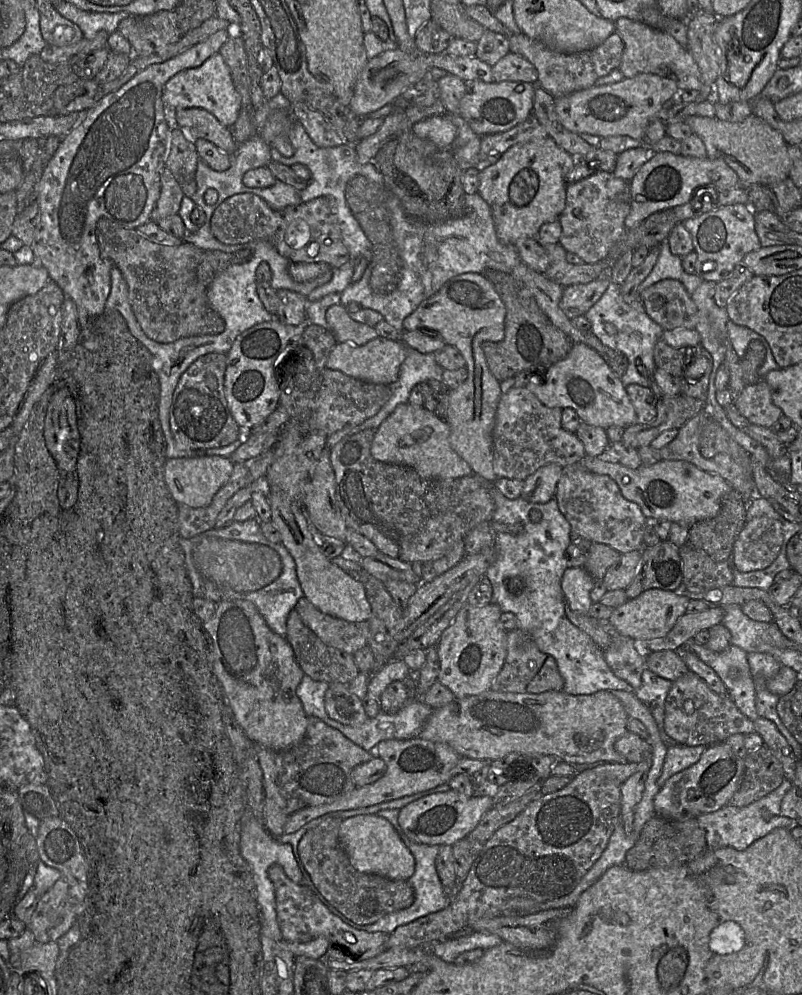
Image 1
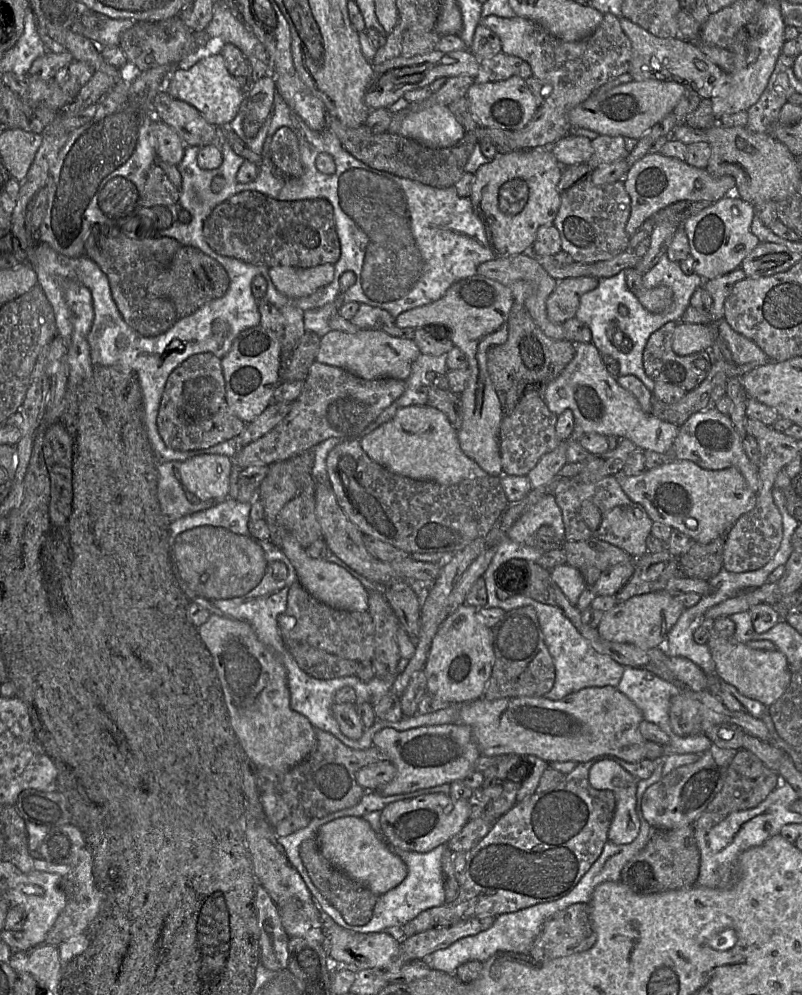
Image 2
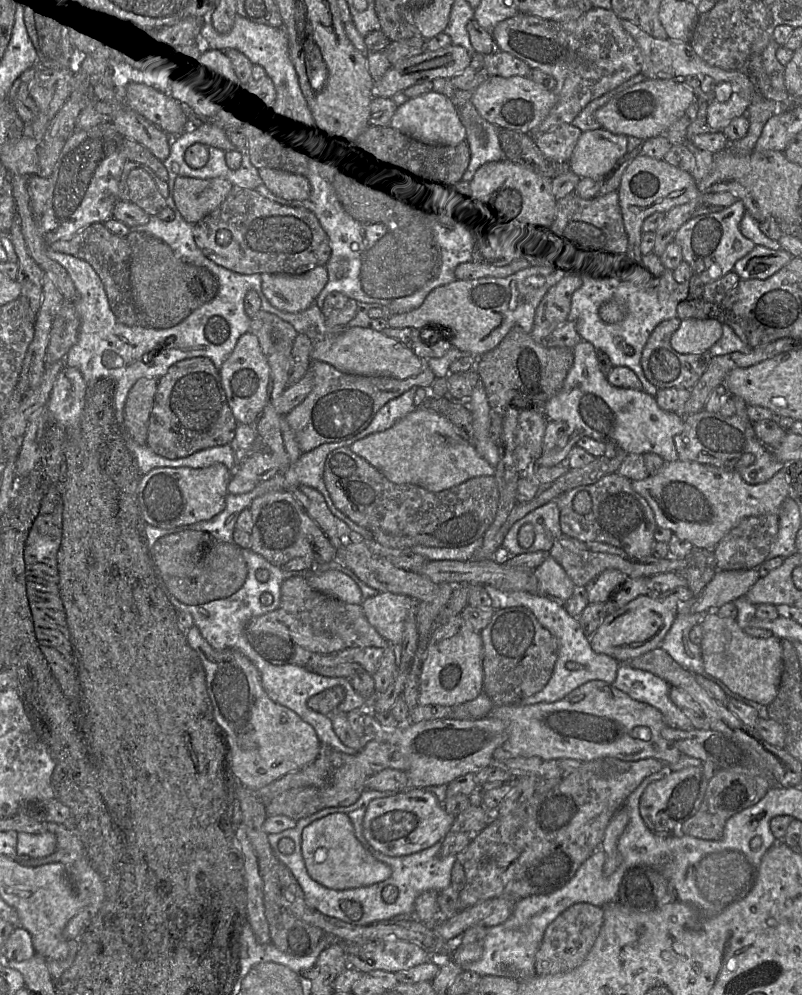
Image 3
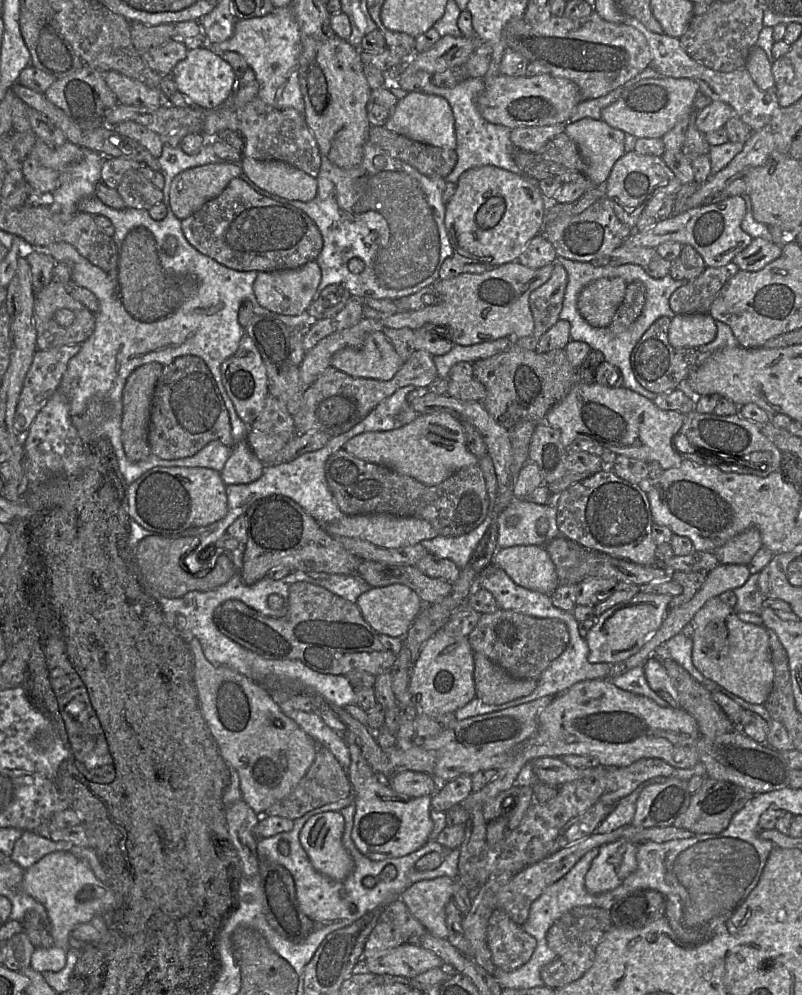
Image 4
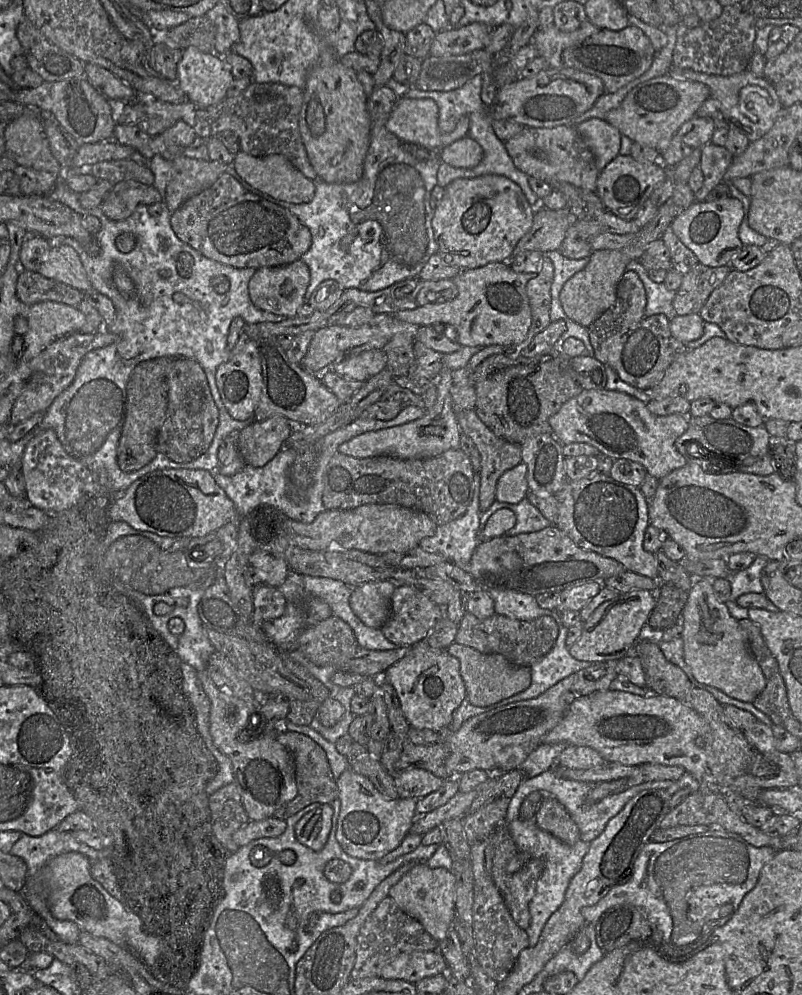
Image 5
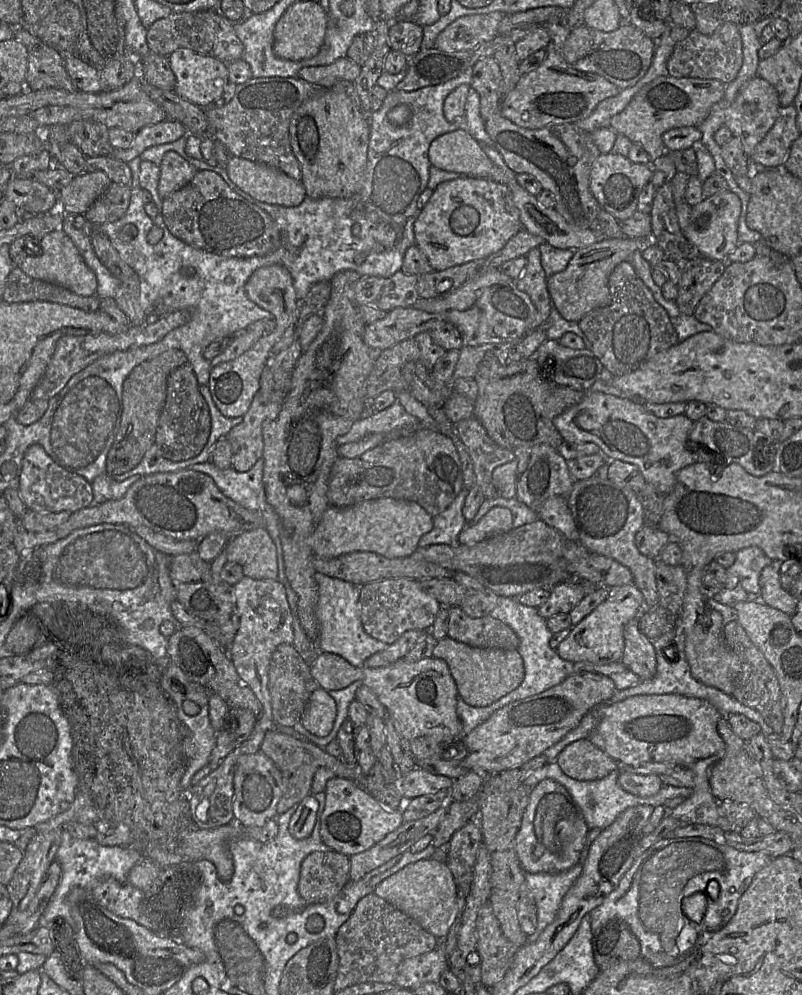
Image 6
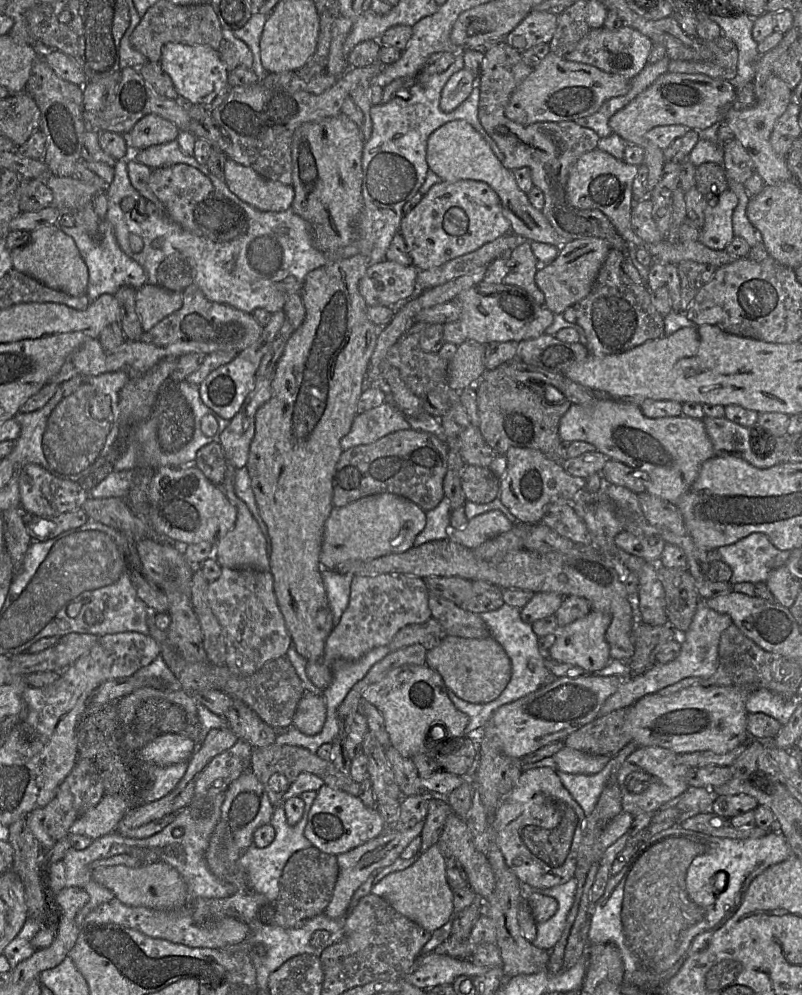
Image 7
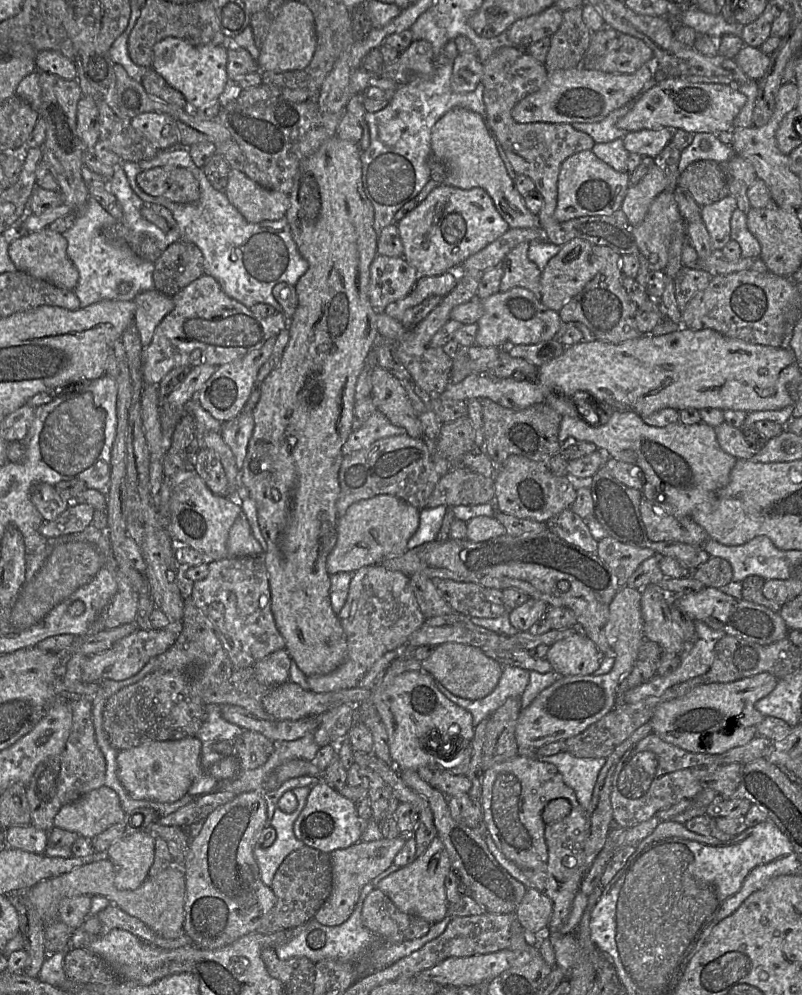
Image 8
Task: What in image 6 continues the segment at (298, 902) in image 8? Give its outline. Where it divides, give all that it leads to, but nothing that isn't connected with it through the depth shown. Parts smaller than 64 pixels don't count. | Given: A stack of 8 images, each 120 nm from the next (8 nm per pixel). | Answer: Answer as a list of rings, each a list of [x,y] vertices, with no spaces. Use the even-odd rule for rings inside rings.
[[[315,851],[302,862],[298,893],[306,905],[332,900],[349,881],[349,857],[336,851]]]

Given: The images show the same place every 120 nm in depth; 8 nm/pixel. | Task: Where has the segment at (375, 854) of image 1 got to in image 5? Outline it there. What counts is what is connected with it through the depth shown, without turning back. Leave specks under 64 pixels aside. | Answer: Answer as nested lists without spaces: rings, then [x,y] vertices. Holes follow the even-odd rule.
[[[324,804],[307,812],[295,825],[297,840],[306,847],[320,851],[331,830],[335,829],[335,813],[331,804]]]

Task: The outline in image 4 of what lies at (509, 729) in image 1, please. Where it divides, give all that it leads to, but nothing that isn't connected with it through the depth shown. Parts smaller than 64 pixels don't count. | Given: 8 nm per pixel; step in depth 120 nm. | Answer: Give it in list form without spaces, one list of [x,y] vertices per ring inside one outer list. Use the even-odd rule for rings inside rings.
[[[609,679],[575,683],[539,714],[536,732],[519,743],[497,776],[460,804],[467,811],[483,807],[500,792],[511,788],[525,764],[541,757],[585,755],[598,765],[627,767],[640,759],[662,759],[672,767],[687,769],[700,760],[697,743],[700,737],[694,717],[681,707],[661,707],[650,698],[616,687]]]

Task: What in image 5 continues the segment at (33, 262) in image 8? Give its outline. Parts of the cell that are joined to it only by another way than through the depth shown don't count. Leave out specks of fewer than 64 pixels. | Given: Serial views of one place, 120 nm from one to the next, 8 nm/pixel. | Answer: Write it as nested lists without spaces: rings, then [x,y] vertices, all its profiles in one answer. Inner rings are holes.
[[[68,245],[51,247],[47,259],[37,272],[46,278],[62,282],[84,293],[94,290],[80,256]]]

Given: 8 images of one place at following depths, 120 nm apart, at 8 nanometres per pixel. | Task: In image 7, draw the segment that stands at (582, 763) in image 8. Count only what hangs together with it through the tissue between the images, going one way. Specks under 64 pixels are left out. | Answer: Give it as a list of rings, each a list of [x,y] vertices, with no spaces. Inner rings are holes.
[[[553,757],[523,766],[523,770],[548,767],[553,769],[564,787],[581,806],[586,816],[591,814],[604,788],[615,776],[615,759],[612,758],[605,768],[597,774],[568,774],[558,769]]]

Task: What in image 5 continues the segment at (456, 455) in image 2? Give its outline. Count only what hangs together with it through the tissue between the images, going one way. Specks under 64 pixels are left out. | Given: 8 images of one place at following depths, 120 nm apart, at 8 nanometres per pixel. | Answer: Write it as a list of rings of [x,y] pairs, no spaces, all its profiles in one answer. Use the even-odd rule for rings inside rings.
[[[443,367],[435,382],[437,387],[437,400],[435,405],[426,410],[426,414],[412,422],[391,428],[369,431],[358,435],[341,444],[338,452],[355,458],[370,458],[377,456],[390,456],[401,460],[431,458],[450,449],[460,446],[461,430],[457,414],[452,408],[450,389],[454,385],[452,372]]]

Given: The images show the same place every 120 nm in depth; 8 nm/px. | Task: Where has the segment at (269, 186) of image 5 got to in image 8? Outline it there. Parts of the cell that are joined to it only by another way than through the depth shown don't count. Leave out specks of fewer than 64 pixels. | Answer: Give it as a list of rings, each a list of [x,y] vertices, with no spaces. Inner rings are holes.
[[[235,169],[229,171],[225,194],[250,223],[280,220],[290,206],[289,194],[263,188]]]

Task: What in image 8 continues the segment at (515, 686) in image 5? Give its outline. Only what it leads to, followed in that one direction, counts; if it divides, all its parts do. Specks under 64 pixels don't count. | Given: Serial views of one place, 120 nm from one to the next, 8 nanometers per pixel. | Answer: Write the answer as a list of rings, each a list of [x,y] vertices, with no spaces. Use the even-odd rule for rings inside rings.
[[[445,642],[422,661],[422,669],[440,681],[458,697],[478,700],[488,696],[498,685],[503,665],[488,657],[481,648],[458,642]]]

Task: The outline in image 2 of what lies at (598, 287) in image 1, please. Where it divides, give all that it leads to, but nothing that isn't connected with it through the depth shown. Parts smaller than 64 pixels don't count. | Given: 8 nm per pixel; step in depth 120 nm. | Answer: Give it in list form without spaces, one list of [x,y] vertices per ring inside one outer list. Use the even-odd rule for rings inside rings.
[[[594,277],[567,278],[558,281],[554,291],[546,301],[546,312],[549,320],[563,324],[575,318],[579,308],[580,297],[598,285],[599,279]]]

